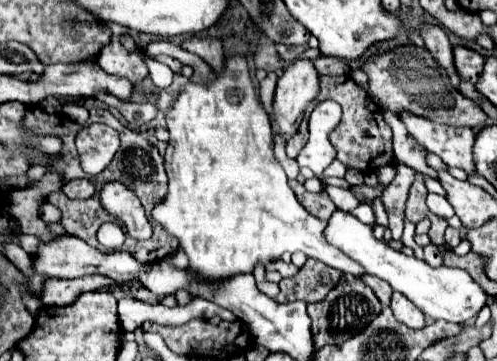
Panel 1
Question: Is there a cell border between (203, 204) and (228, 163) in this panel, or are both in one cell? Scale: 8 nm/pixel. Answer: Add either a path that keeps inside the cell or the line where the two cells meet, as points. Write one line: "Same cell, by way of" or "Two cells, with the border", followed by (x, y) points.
Same cell, by way of (215, 184)

